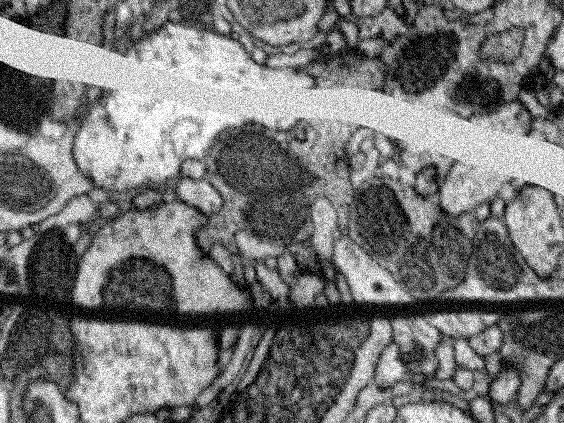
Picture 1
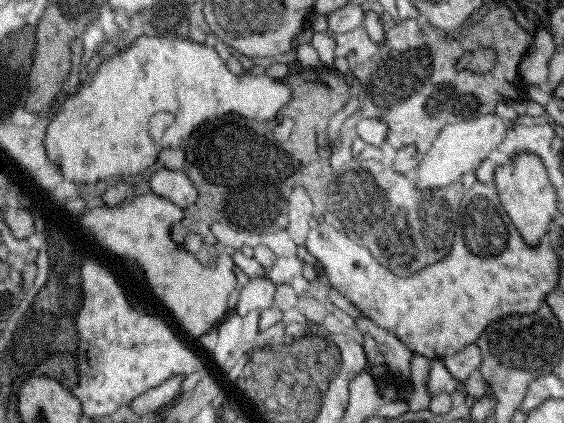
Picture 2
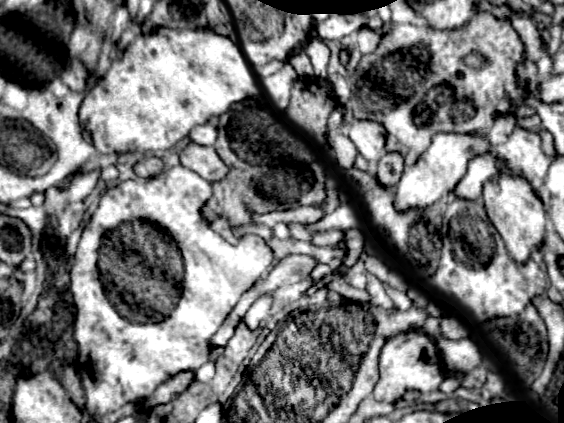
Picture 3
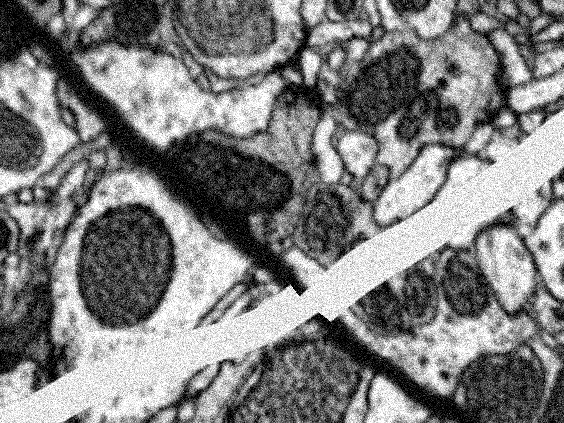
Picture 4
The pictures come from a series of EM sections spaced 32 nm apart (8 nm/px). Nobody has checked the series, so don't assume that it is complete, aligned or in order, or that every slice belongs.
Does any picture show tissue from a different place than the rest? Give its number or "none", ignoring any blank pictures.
none

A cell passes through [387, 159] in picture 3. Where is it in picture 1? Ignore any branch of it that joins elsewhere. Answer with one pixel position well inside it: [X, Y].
[425, 184]

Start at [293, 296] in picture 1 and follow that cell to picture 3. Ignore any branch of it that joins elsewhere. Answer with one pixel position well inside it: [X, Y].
[331, 239]

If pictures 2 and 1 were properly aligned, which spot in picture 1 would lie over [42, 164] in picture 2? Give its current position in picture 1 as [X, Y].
[73, 174]

